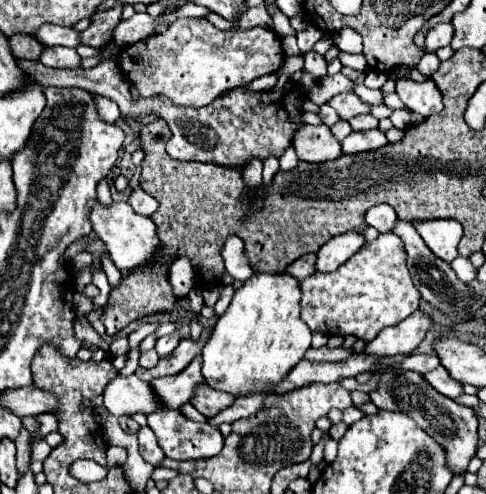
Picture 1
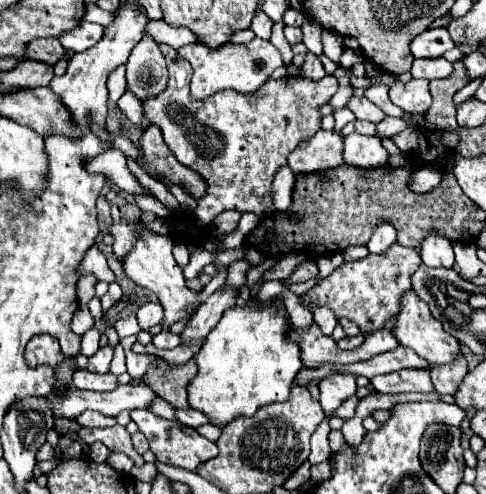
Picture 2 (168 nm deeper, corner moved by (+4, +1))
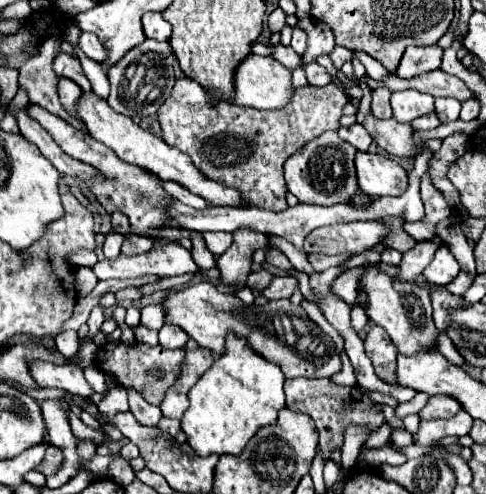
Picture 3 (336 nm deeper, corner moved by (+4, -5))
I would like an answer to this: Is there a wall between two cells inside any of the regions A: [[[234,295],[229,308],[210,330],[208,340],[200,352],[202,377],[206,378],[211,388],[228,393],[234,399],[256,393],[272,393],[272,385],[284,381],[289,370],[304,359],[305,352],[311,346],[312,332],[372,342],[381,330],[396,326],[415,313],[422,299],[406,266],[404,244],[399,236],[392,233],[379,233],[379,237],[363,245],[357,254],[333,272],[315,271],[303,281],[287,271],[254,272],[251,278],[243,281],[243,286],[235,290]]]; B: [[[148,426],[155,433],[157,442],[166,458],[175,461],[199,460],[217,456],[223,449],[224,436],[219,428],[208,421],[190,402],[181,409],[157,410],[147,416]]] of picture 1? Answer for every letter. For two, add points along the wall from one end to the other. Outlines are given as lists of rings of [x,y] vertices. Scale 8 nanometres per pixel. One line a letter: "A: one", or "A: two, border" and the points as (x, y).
A: two, border (301, 281), (300, 317), (312, 331)
B: two, border (180, 409), (190, 419), (198, 422), (207, 421)

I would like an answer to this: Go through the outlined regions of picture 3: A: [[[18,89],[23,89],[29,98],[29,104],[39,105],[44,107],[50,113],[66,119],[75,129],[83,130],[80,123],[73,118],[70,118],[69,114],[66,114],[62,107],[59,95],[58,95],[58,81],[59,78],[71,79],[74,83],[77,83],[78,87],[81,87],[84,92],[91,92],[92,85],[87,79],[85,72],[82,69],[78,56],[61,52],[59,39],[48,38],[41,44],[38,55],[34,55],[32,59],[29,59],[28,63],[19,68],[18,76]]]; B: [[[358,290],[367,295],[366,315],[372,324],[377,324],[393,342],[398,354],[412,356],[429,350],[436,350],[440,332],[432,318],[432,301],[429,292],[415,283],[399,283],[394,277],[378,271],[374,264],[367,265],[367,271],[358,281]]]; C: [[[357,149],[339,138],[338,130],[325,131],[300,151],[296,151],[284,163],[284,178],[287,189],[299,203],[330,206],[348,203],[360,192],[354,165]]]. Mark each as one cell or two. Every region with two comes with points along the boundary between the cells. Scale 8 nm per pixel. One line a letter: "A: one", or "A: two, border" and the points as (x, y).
A: two, border (60, 52), (52, 58), (51, 63), (51, 67), (59, 77)
B: one
C: one

